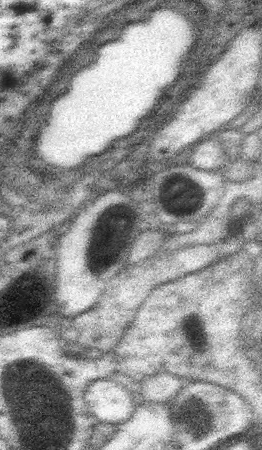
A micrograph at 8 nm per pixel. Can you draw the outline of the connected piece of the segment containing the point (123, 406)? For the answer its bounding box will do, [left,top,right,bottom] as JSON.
[85,379,135,425]

